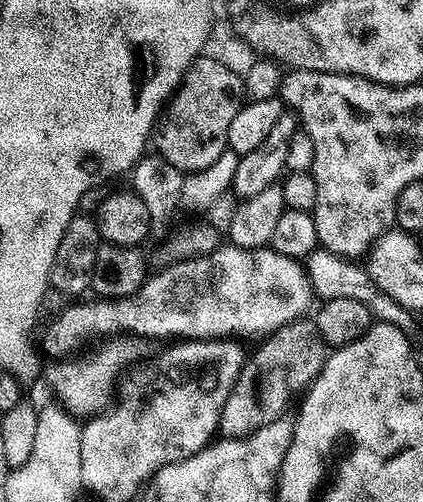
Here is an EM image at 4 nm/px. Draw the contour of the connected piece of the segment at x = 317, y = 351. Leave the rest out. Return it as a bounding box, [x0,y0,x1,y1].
[218,318,328,440]

